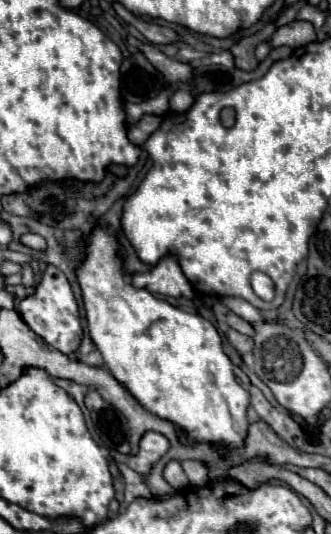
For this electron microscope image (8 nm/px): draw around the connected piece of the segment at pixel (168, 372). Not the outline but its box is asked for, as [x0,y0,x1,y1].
[78,230,250,456]

